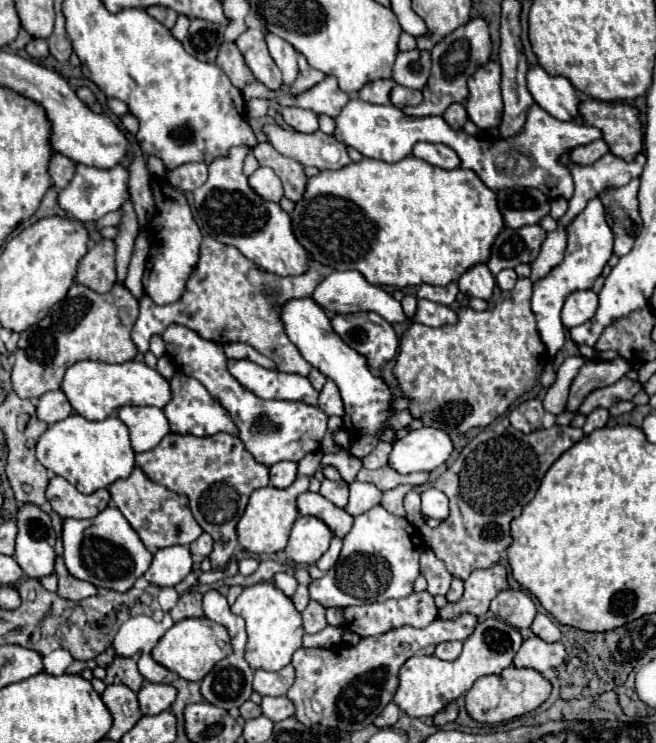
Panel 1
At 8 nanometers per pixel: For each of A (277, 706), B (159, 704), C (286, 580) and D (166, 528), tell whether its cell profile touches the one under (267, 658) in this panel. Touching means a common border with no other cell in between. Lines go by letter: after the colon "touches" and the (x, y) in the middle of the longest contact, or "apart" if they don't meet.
A: apart
B: apart
C: touches (280, 589)
D: apart

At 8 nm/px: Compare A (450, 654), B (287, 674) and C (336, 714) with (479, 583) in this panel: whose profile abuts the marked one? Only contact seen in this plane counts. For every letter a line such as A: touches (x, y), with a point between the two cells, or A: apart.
A: apart
B: apart
C: touches (471, 614)

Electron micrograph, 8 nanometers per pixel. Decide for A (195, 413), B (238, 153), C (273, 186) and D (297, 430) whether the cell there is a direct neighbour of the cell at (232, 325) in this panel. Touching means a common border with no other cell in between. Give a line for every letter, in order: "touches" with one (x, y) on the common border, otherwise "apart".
A: apart
B: touches (253, 262)
C: apart
D: touches (194, 332)

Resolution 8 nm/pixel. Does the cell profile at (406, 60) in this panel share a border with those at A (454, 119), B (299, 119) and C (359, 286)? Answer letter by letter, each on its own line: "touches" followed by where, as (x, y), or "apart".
A: apart
B: apart
C: apart

